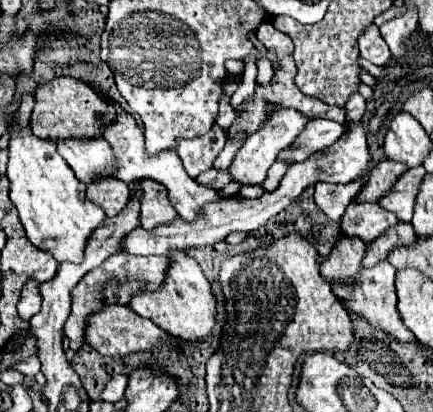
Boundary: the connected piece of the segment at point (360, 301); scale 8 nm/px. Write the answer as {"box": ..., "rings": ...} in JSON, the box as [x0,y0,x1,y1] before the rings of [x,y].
{"box":[330,261,416,343],"rings":[[[380,261],[376,267],[370,267],[370,269],[362,267],[354,279],[338,279],[338,281],[332,281],[330,285],[332,285],[332,291],[342,301],[346,301],[348,309],[352,309],[354,313],[362,315],[370,325],[390,333],[392,337],[396,337],[402,343],[414,343],[416,337],[402,323],[400,311],[396,307],[398,297],[396,297],[396,287],[394,287],[394,275],[396,275],[396,269],[388,261]]]}

